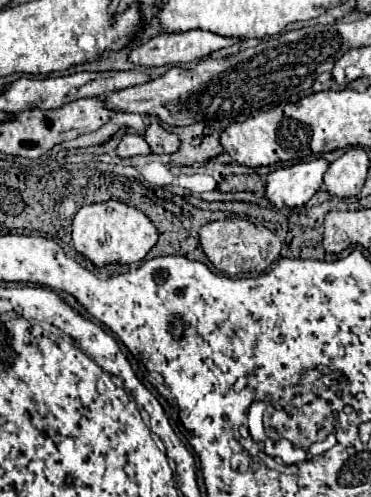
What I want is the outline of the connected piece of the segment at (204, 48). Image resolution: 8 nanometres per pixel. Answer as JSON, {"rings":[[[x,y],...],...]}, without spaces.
{"rings":[[[184,31],[152,37],[148,43],[130,49],[128,59],[140,67],[160,67],[160,65],[180,65],[208,57],[216,49],[230,47],[238,39],[228,39],[210,31]]]}

